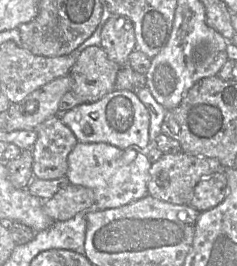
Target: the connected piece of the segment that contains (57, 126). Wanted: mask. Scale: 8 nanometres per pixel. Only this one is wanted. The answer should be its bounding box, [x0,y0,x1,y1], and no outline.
[31,116,78,180]

